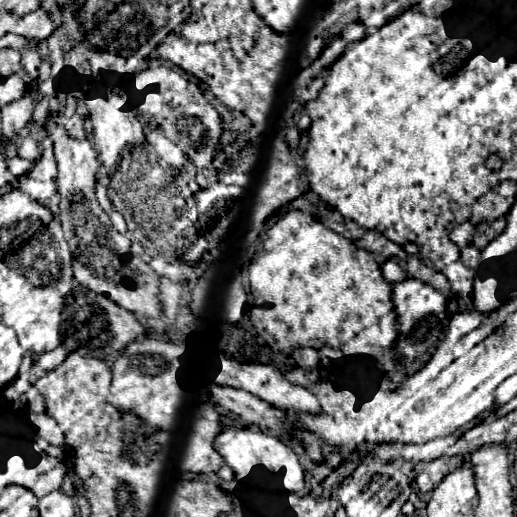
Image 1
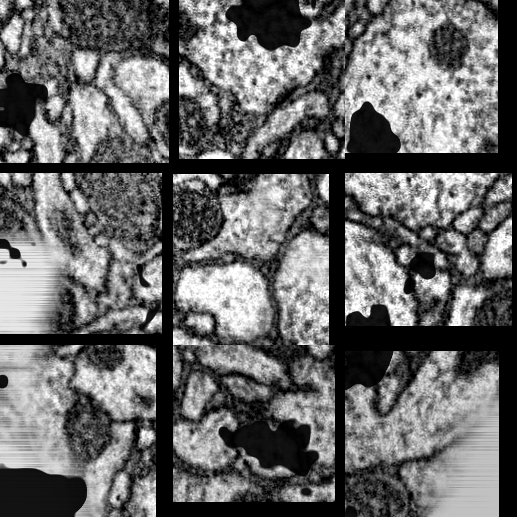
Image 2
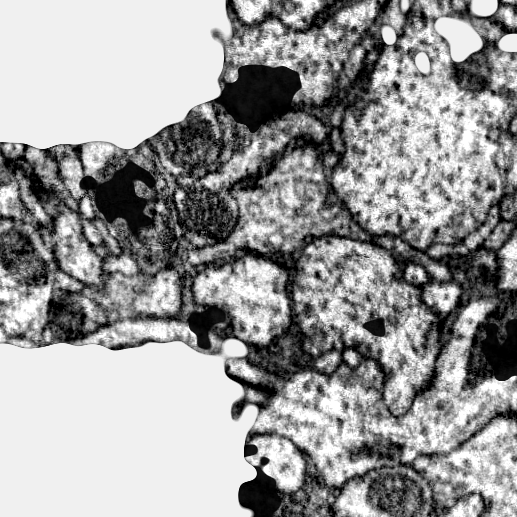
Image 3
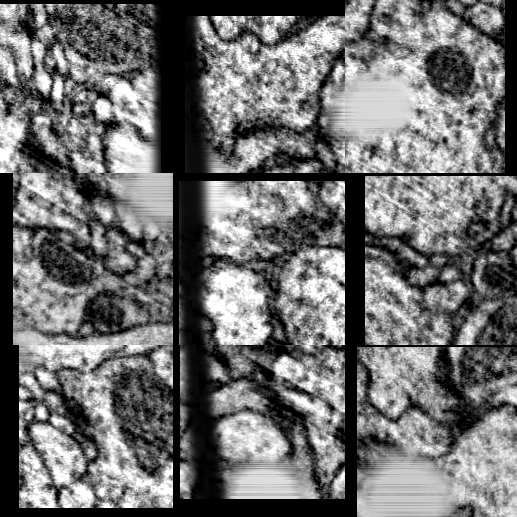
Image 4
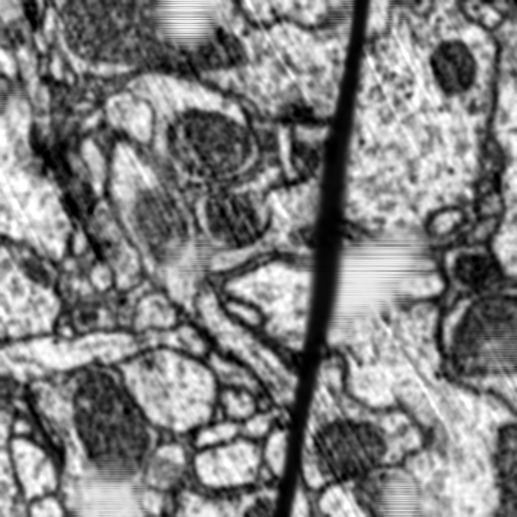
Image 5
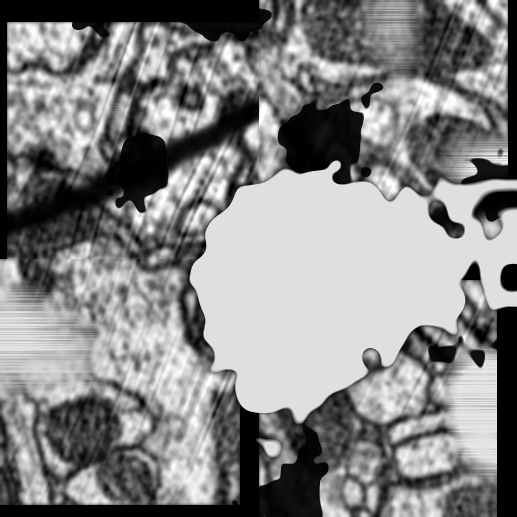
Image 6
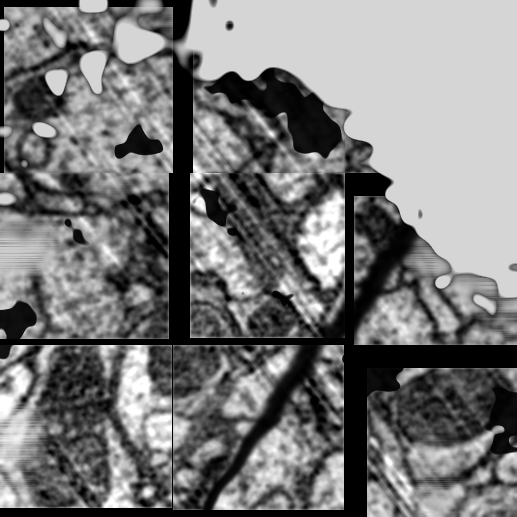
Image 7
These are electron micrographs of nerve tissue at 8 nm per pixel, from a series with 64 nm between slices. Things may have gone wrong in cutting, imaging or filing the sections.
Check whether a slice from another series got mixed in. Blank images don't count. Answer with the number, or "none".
none

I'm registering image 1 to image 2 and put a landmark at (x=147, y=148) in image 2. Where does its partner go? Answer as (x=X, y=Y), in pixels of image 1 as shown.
(x=172, y=164)

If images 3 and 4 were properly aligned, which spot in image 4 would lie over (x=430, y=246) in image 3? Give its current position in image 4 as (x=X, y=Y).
(x=435, y=250)

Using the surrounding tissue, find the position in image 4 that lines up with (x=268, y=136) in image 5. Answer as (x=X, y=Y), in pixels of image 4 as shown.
(x=216, y=147)

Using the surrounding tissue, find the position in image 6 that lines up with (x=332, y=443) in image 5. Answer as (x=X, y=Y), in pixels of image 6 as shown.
(x=72, y=424)

